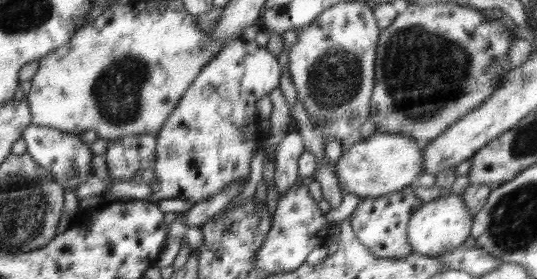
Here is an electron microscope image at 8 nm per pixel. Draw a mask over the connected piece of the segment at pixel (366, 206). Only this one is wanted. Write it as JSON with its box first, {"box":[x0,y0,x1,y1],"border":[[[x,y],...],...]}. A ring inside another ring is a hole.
{"box":[350,186,423,260],"border":[[[410,186],[375,199],[362,199],[350,218],[351,228],[353,228],[355,238],[361,242],[361,246],[369,248],[375,257],[401,260],[401,258],[413,254],[411,245],[407,243],[407,226],[409,226],[411,216],[421,206],[423,206],[422,200],[415,196]]]}

